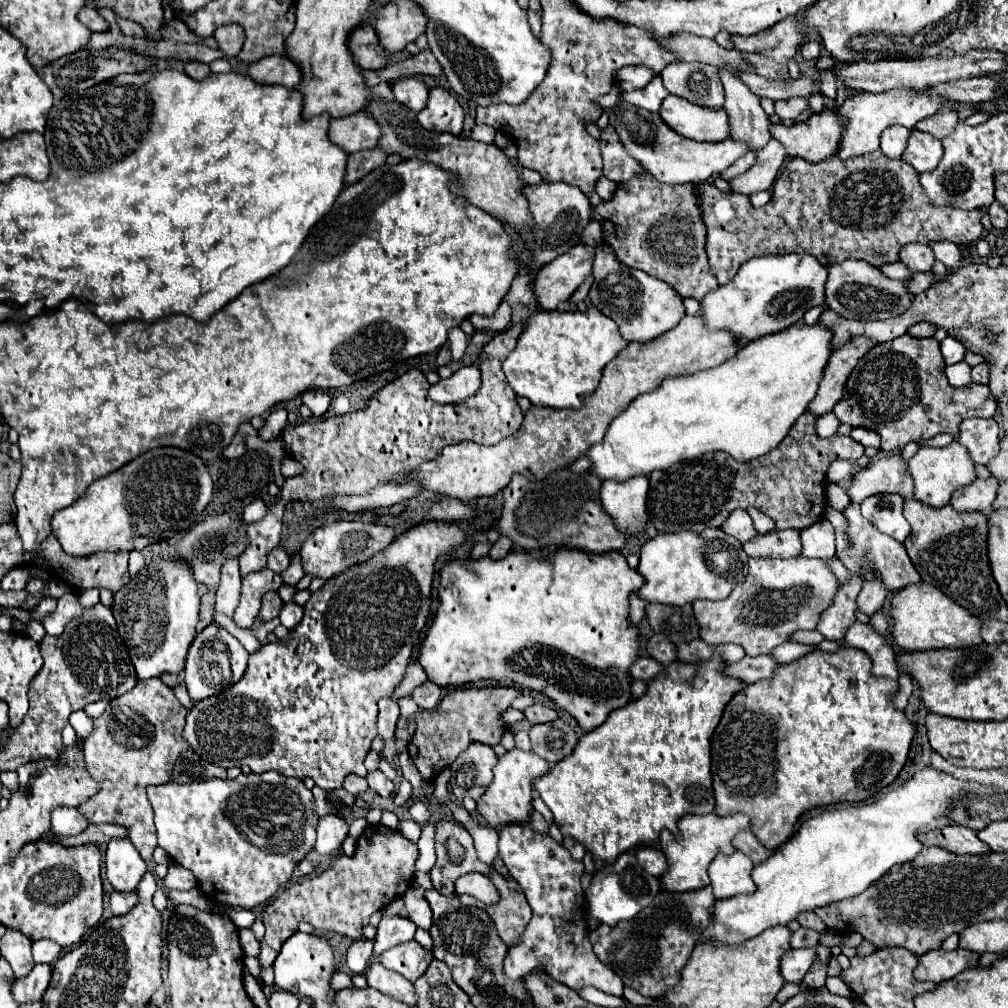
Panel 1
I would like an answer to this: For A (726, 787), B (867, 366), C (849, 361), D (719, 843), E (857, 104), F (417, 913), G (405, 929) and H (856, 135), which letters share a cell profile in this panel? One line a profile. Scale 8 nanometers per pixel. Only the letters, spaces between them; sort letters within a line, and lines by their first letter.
A
B
C
D
E H
F
G

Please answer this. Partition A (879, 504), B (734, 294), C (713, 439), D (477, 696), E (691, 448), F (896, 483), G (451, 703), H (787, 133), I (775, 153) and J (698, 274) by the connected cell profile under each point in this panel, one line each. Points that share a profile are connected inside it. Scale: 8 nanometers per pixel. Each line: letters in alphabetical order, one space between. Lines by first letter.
A
B
C E
D G
F
H
I
J

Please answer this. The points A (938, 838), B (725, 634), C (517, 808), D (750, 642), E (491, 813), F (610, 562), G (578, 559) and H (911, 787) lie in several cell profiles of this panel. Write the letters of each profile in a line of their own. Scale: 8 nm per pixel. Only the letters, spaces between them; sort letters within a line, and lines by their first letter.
A
B D
C E
F G
H

